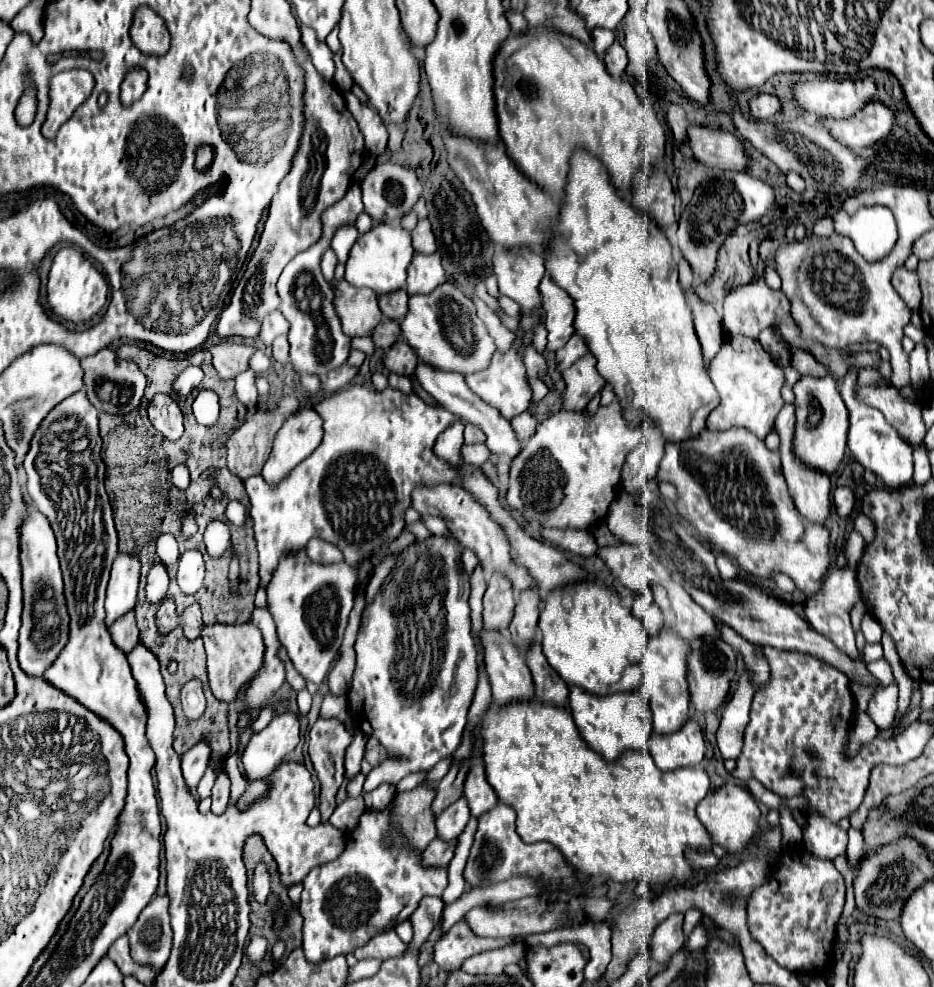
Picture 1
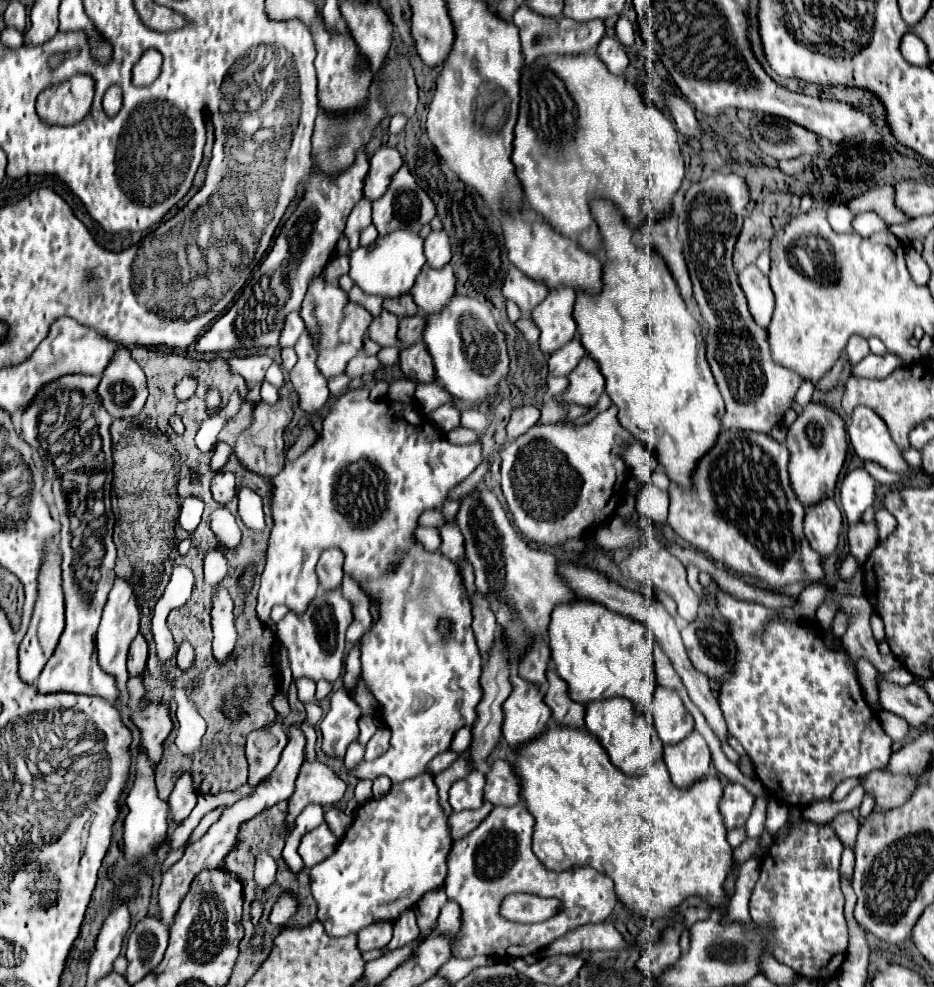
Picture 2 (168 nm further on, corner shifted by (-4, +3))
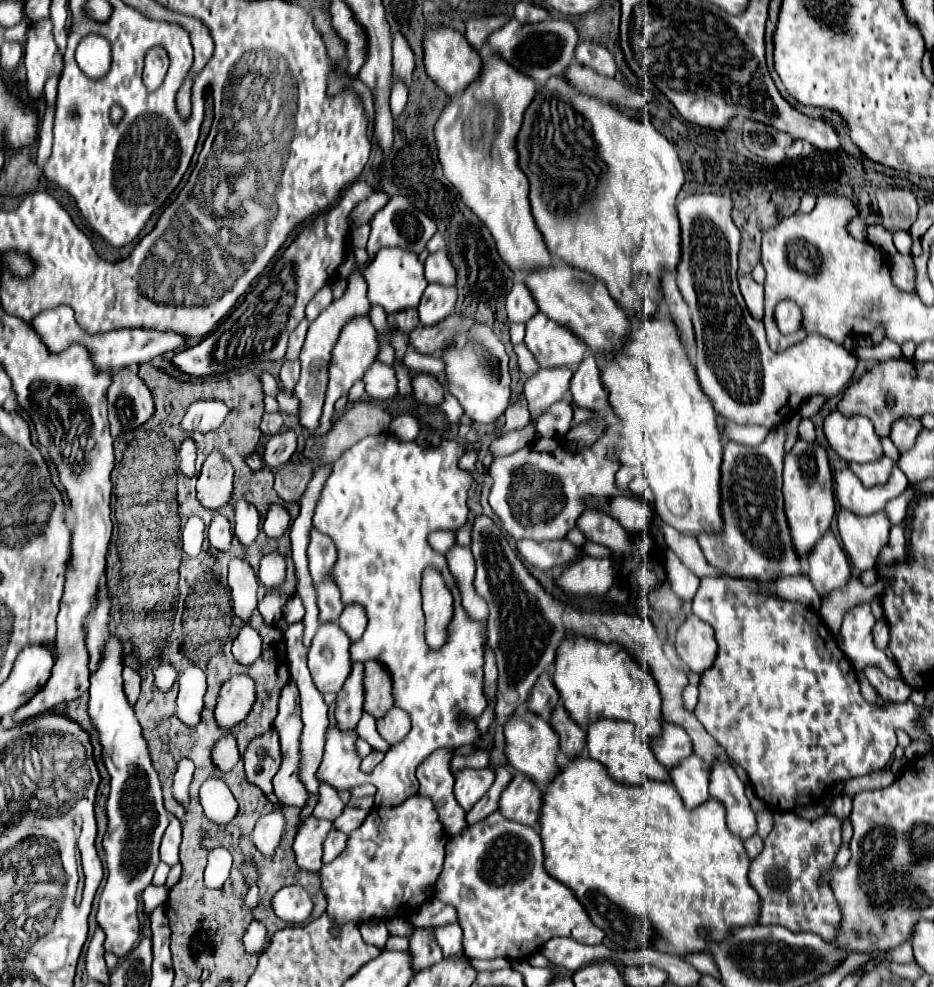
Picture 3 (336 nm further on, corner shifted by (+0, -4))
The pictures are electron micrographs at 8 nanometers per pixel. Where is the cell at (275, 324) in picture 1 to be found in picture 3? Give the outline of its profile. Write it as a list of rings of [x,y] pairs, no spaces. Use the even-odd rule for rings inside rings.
[[[306,319],[300,321],[300,325],[296,327],[296,331],[292,333],[292,337],[290,337],[290,341],[288,341],[288,353],[286,353],[286,359],[290,359],[290,361],[296,361],[296,359],[298,359],[300,349],[302,349],[304,339],[306,339],[308,327],[310,327],[310,323],[308,323]]]

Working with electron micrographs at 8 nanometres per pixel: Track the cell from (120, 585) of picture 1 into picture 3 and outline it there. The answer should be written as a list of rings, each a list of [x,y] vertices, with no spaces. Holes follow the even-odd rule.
[[[118,637],[108,639],[100,669],[90,677],[88,715],[90,723],[98,731],[102,761],[110,773],[110,797],[106,805],[108,829],[102,841],[108,879],[100,897],[98,923],[106,933],[106,951],[124,957],[140,939],[138,895],[150,885],[154,869],[160,863],[160,839],[170,823],[172,813],[168,813],[164,807],[162,787],[158,771],[154,769],[150,759],[148,743],[122,691],[122,643],[118,641]]]

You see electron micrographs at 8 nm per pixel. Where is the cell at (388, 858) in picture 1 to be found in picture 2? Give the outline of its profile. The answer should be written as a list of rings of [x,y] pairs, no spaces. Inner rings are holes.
[[[424,772],[394,784],[382,798],[372,798],[354,812],[354,822],[338,844],[336,852],[308,870],[310,890],[318,904],[318,920],[332,938],[358,934],[362,928],[388,920],[394,922],[402,912],[410,910],[426,892],[444,886],[448,876],[448,852],[452,840],[448,834],[448,818],[438,804],[438,790],[432,774]]]

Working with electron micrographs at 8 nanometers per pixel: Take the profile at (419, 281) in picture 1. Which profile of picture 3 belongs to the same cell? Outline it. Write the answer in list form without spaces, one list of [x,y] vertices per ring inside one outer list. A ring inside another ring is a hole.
[[[428,285],[420,299],[420,323],[422,325],[436,325],[444,317],[454,313],[456,305],[456,289],[448,289],[444,285]]]

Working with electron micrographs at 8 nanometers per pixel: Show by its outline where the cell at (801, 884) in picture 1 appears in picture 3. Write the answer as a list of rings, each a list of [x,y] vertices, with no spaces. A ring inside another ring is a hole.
[[[774,813],[774,829],[764,839],[764,849],[750,863],[750,883],[762,897],[762,915],[760,925],[782,925],[790,931],[812,931],[826,941],[836,937],[836,925],[840,923],[840,909],[836,907],[836,899],[828,887],[820,885],[820,875],[828,871],[834,863],[834,857],[842,845],[842,823],[836,815],[826,813],[814,821],[806,821],[796,817],[794,813]]]

